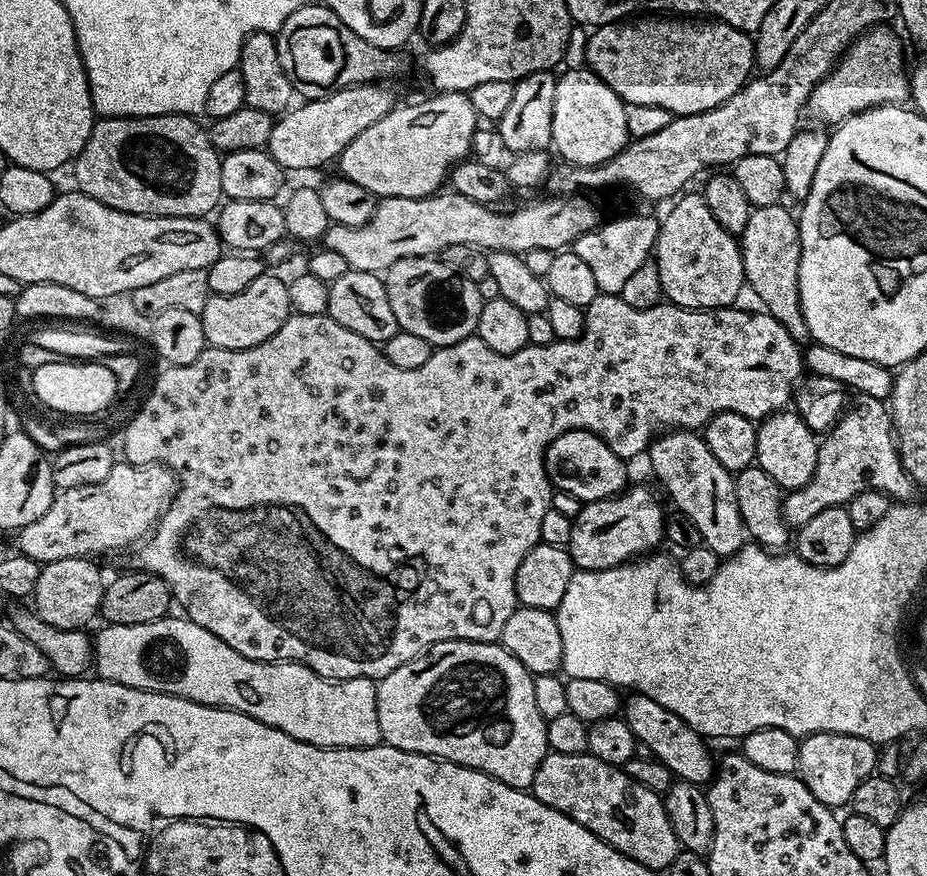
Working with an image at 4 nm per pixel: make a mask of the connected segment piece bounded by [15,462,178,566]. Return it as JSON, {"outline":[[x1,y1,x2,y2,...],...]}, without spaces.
{"outline":[[113,463,110,474,94,486,74,486,57,491,52,498,50,510,30,522,30,526,15,533,19,555,34,558,40,565,50,562,62,562,62,558,99,557,99,552,116,552,119,548,128,548,132,543,143,541,156,527,156,521,172,503,177,490,176,475,164,464]]}

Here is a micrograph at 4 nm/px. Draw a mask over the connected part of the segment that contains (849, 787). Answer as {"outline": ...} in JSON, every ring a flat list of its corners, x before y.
{"outline":[[815,732,800,740,796,772,810,794,833,810,851,805,854,790,876,772,877,745,866,738,837,732]]}

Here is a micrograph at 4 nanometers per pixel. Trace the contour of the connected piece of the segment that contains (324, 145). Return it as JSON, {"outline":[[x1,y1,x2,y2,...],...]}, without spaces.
{"outline":[[383,83,359,84,343,88,326,98,304,100,301,108,292,106,273,123,268,139,267,152,285,170,293,168,296,172,304,172,307,168,320,168,323,164,335,161,366,130,366,126,374,126,378,118,382,118,394,107,391,87]]}

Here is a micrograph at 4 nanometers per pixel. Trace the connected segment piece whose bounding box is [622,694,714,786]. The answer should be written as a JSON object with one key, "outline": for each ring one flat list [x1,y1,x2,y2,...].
{"outline":[[632,694,632,696,623,701,622,715,626,726,635,734,639,743,650,746,653,757,661,760,669,770,672,771,673,777,685,780,691,784,707,785,714,775,714,756,707,748,705,737,699,732,694,731,678,714,666,710,654,698]]}

